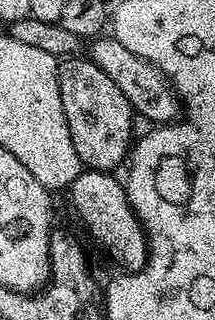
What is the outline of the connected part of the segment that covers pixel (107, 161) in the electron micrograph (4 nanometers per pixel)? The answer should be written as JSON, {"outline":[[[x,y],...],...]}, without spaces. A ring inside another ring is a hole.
{"outline":[[[66,58],[58,65],[60,102],[64,106],[64,118],[68,122],[72,146],[76,146],[76,154],[87,169],[113,173],[114,167],[121,160],[123,163],[132,151],[136,113],[128,98],[124,98],[120,86],[116,86],[100,66],[90,58],[78,59]]]}

